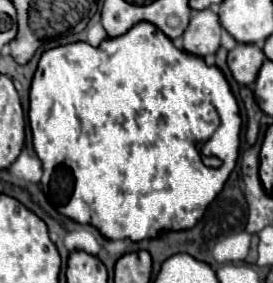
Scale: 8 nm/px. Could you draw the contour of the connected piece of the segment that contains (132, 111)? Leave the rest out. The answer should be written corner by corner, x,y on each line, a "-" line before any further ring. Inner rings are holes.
141,21
133,25
127,33
119,37
107,37
97,47
77,41
69,45
59,45
47,49
39,59
39,71
35,71
35,79
31,85
31,109
29,121
33,131
33,147
43,163
43,179
41,187
47,195
49,203
65,217
95,225
107,239
125,239
141,241
145,237
153,239
159,235
161,229
191,229
207,209
207,205
215,199
215,195
223,189
229,173
233,171
235,163
240,156
241,115
237,99
223,75
223,71
215,65
207,65
203,57
195,57
193,53
181,51
173,45
173,41
153,23
-
215,155
223,163
219,169
207,169
203,165
203,157

